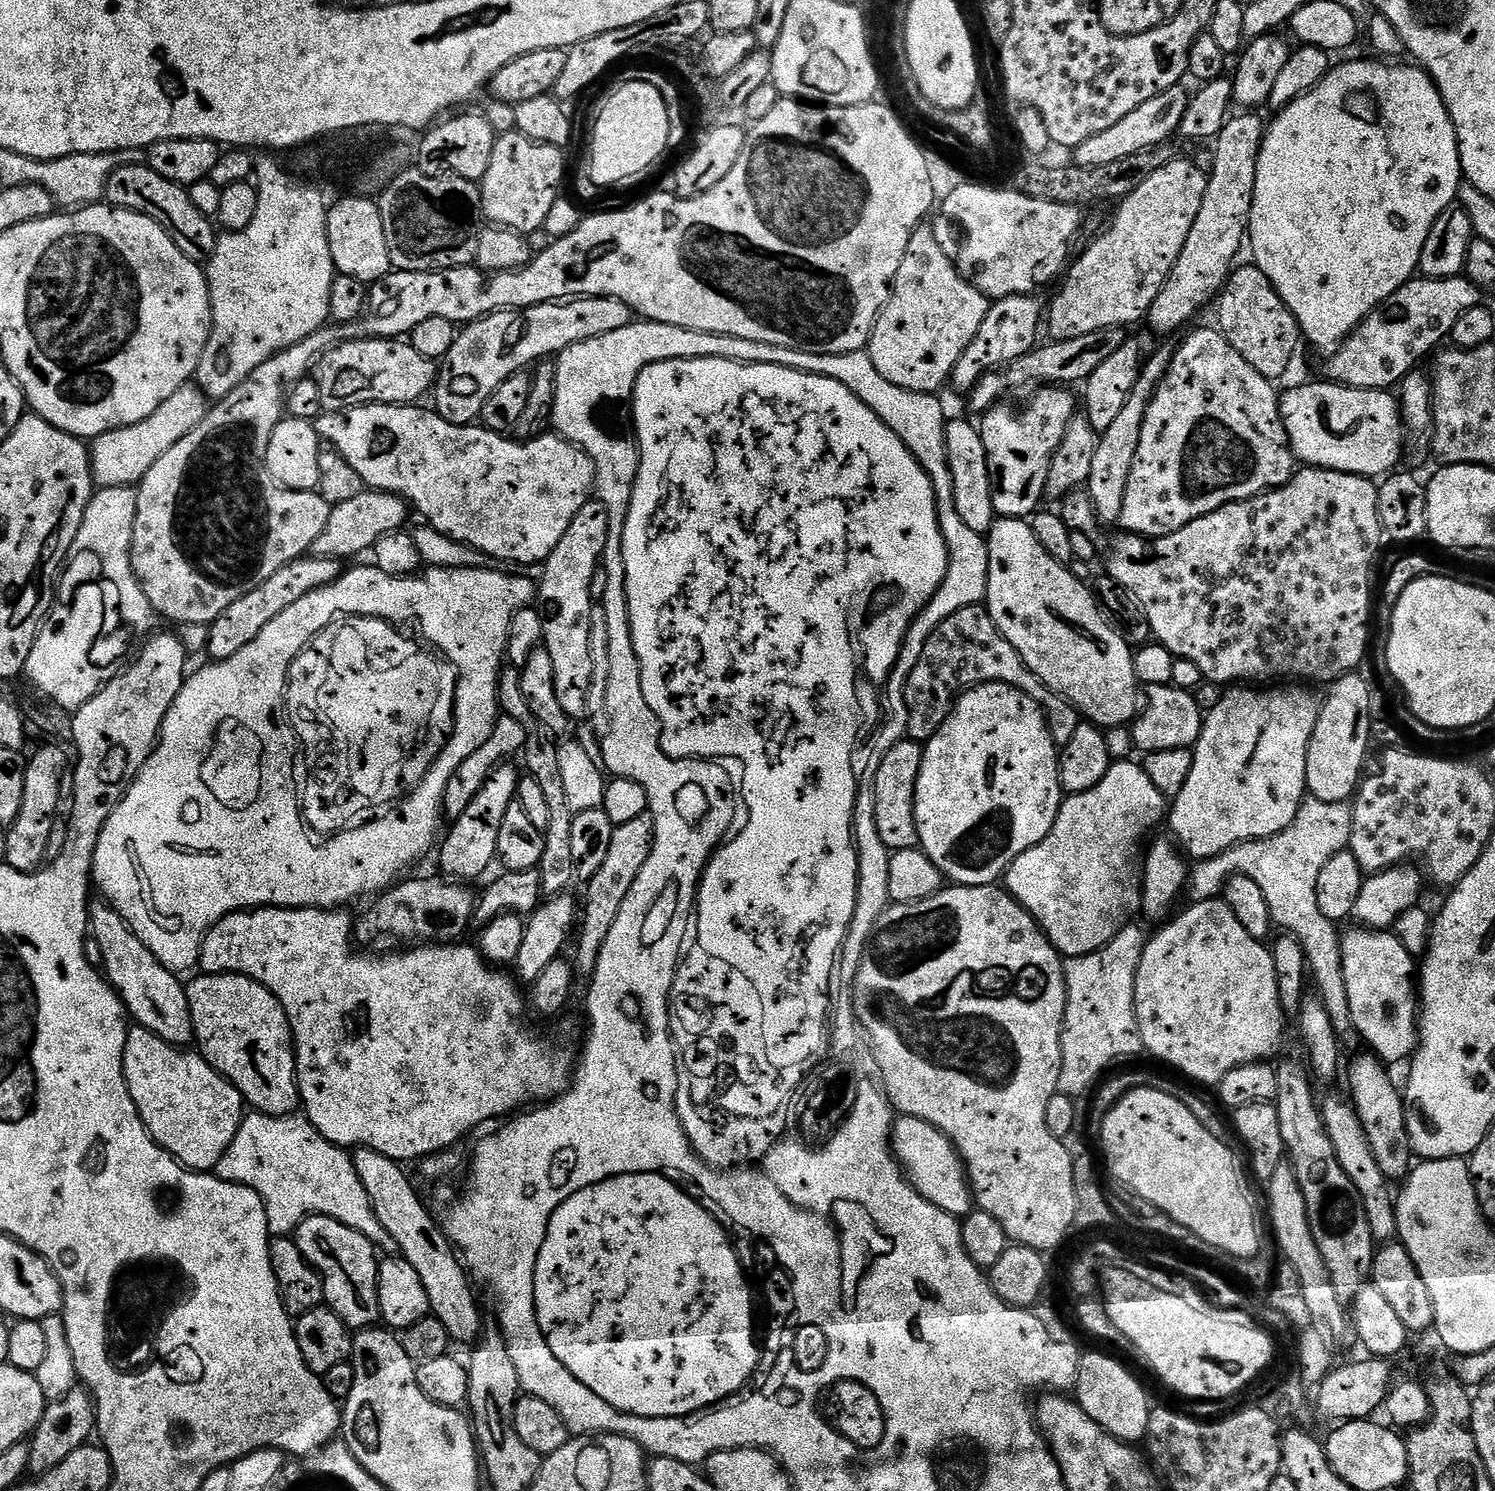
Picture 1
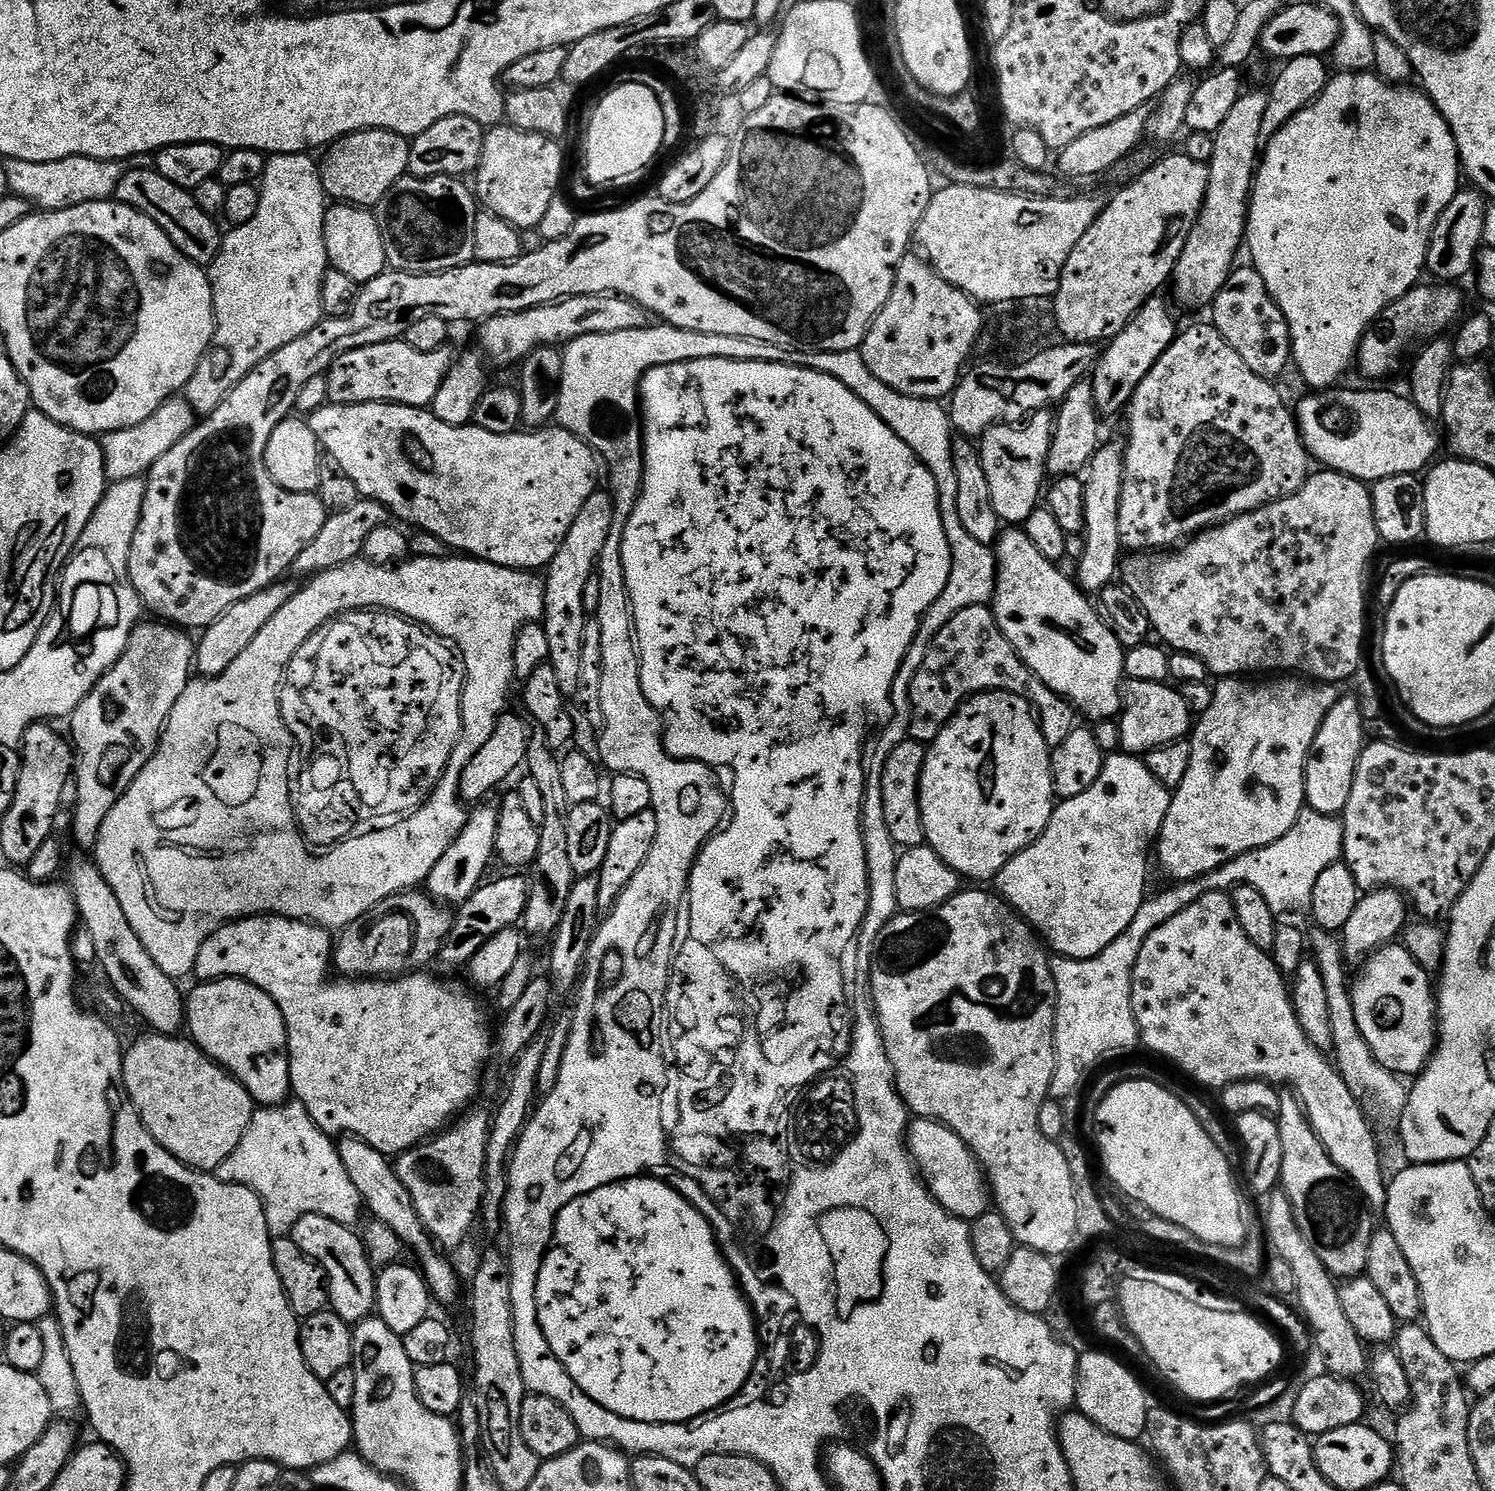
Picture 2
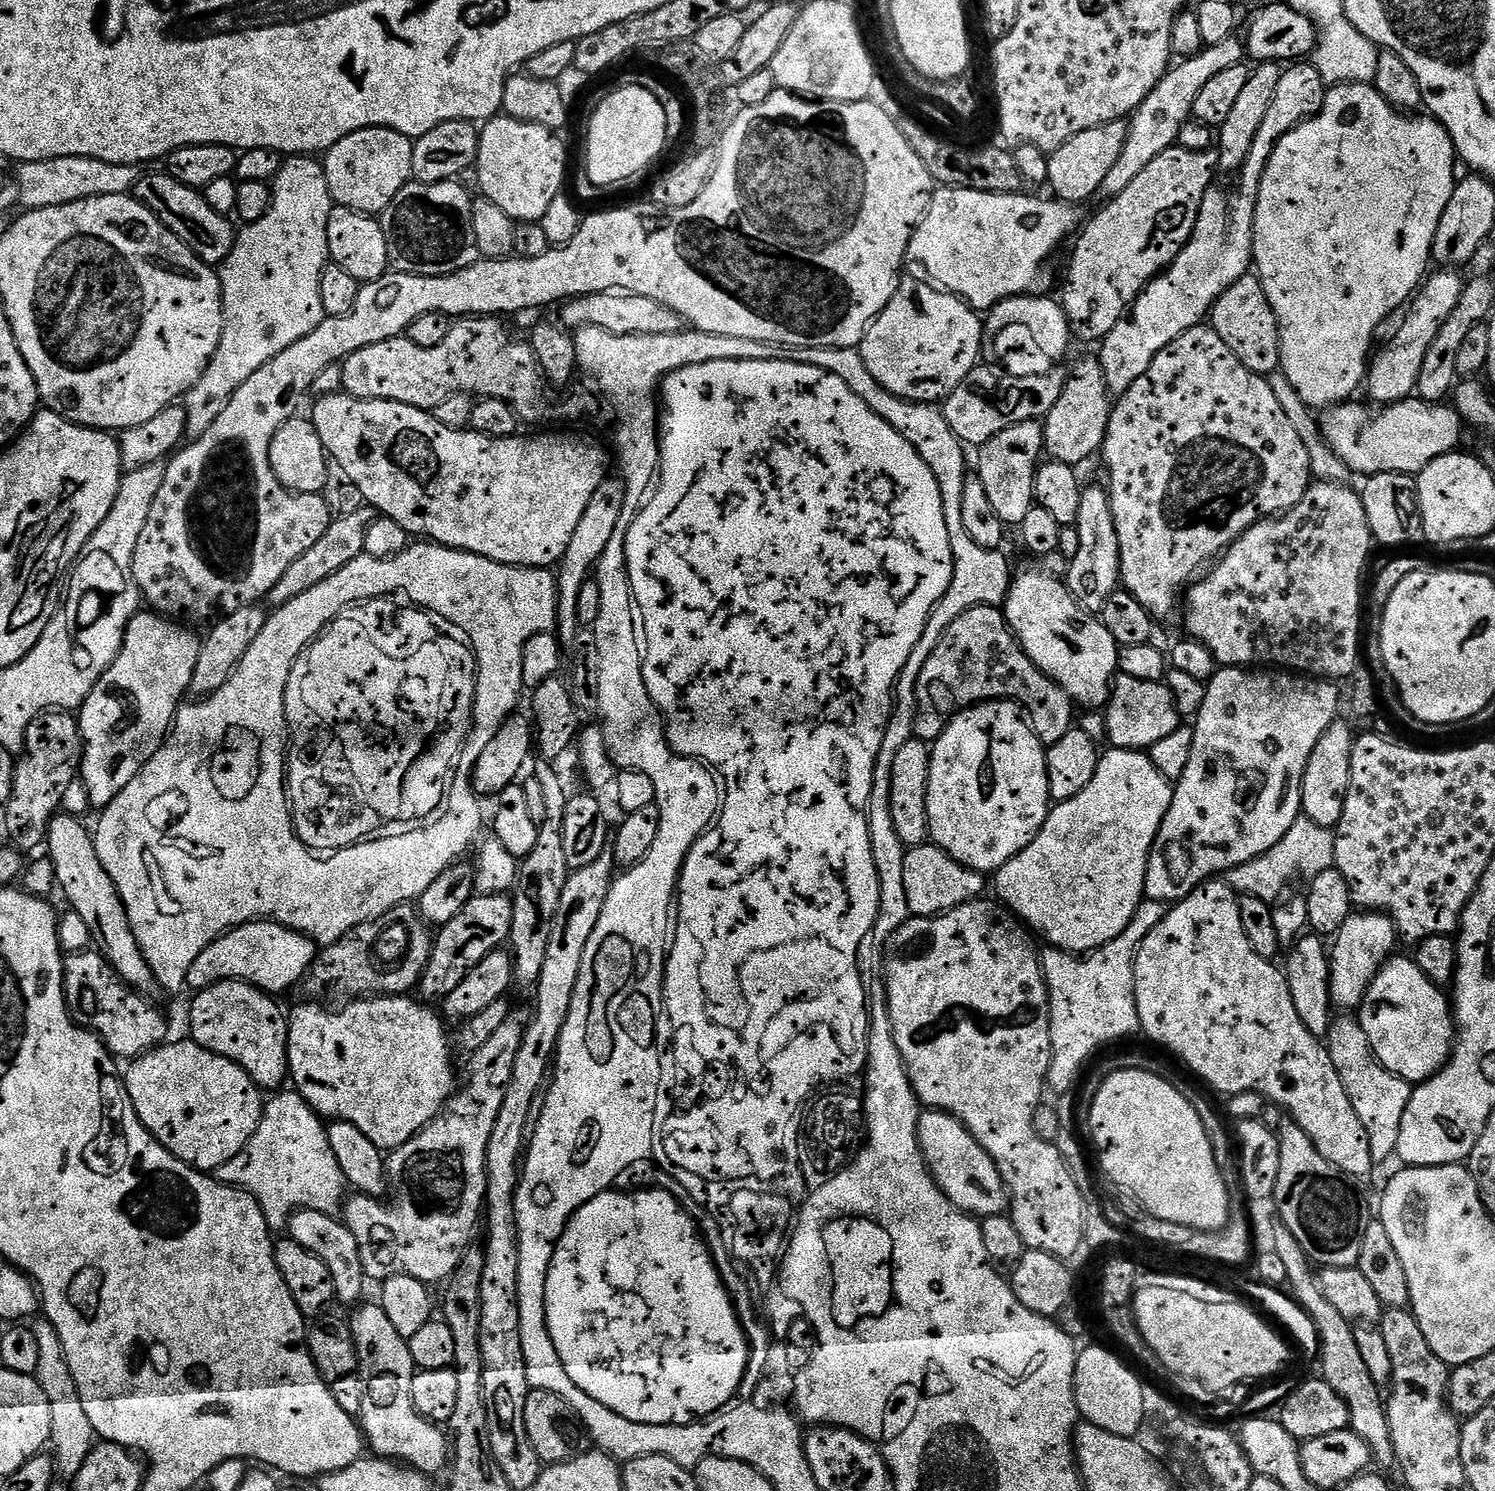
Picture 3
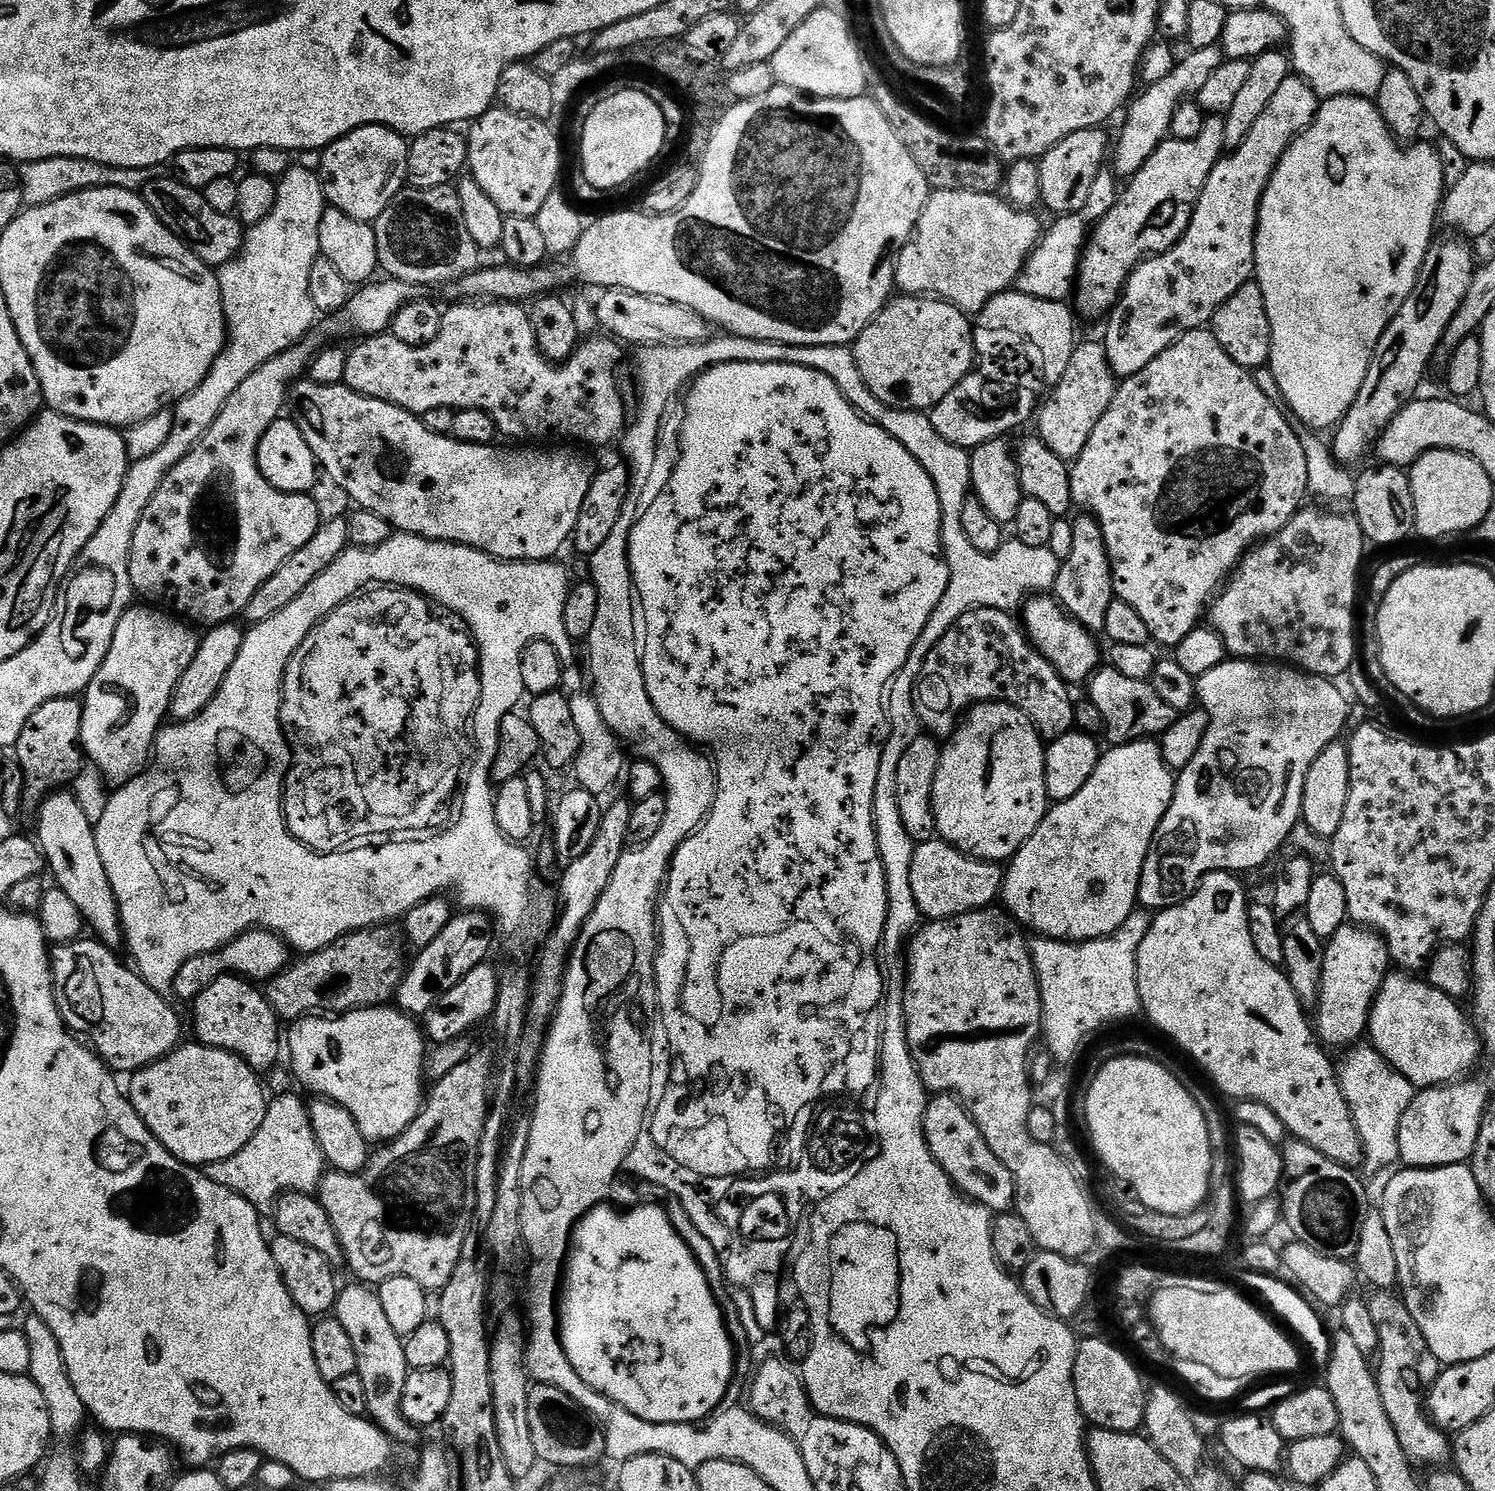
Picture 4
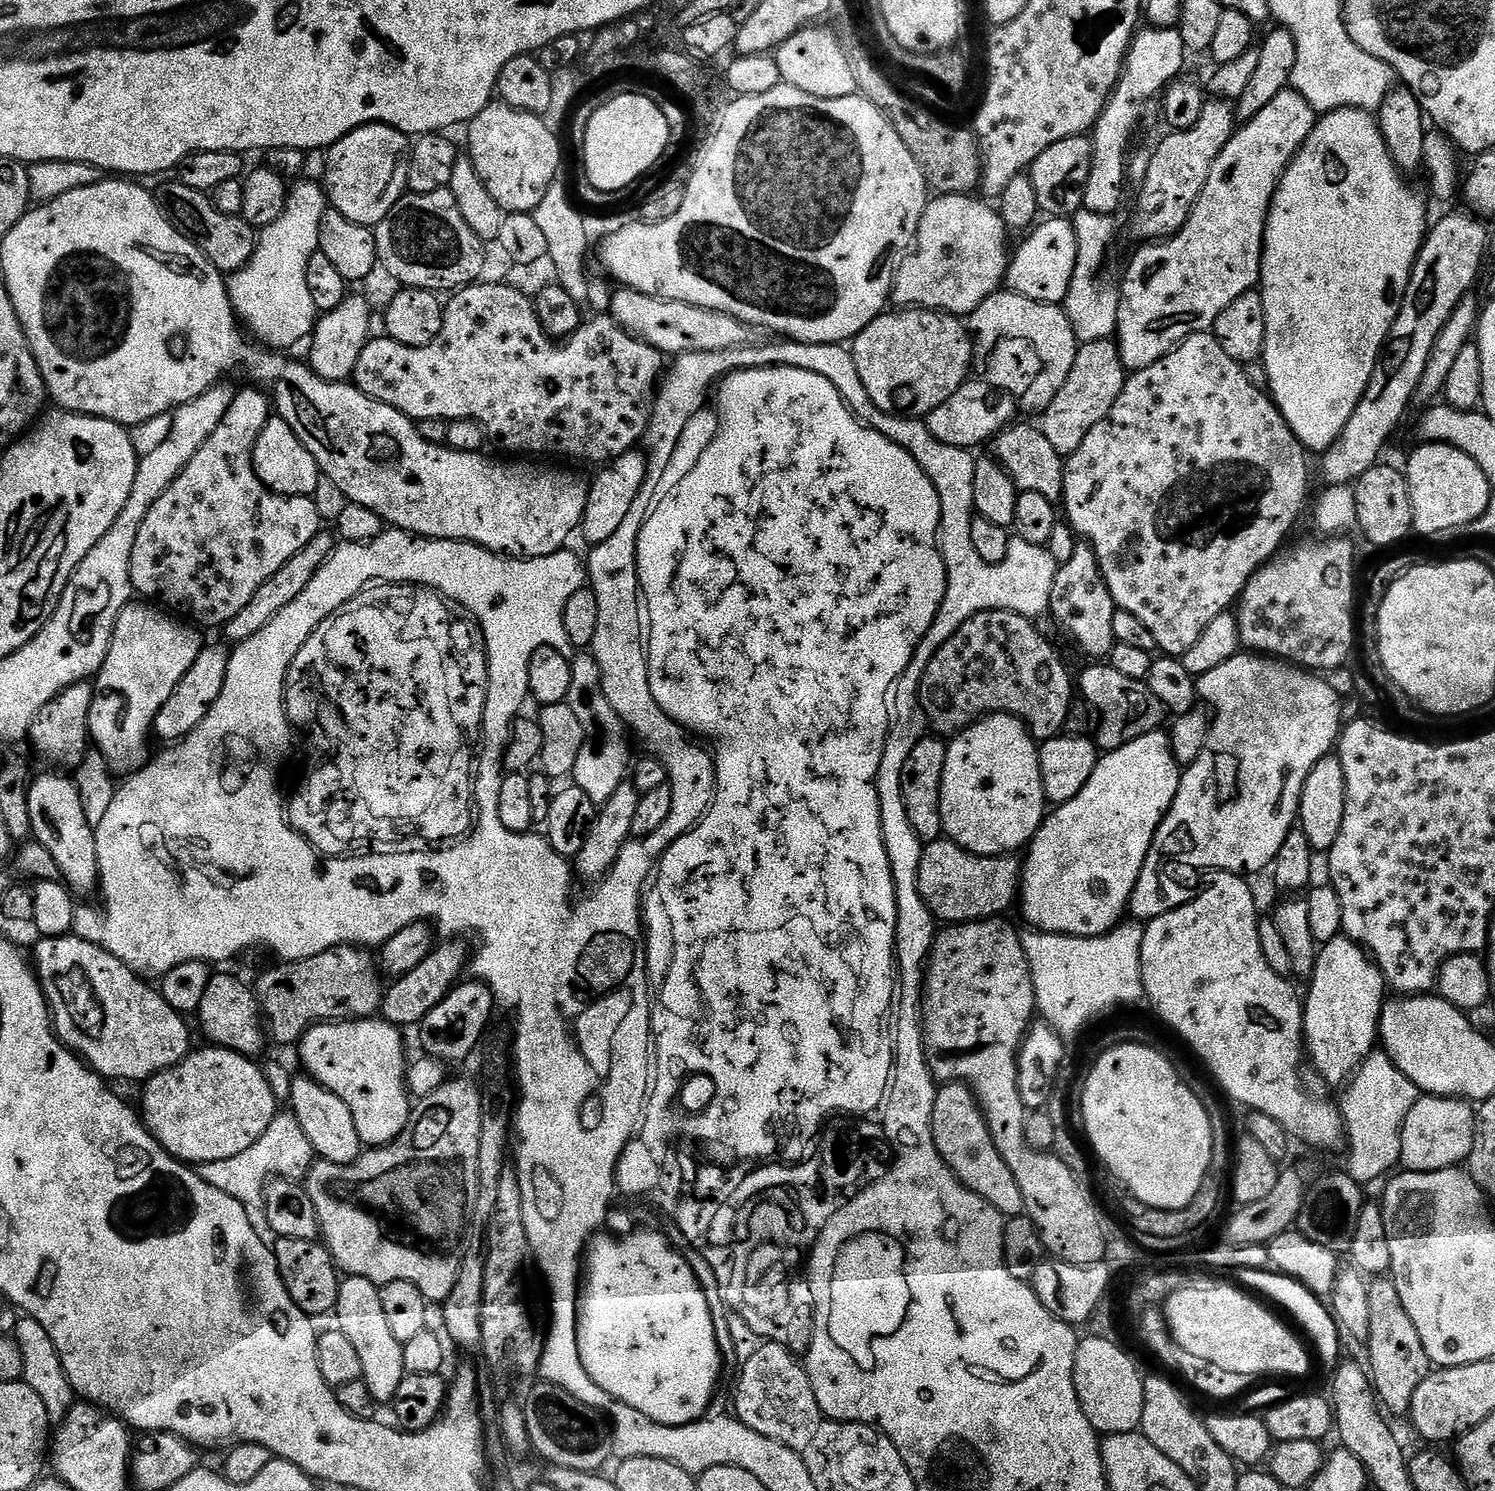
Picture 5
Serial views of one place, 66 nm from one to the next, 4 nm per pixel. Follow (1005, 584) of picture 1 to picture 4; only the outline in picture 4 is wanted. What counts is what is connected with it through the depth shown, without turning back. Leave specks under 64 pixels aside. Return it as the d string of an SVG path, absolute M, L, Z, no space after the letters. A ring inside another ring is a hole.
M1038 594L1023 605L1022 627L1029 640L1045 658L1052 663L1054 670L1069 685L1077 686L1091 681L1094 673L1102 664L1102 648L1096 645L1097 637L1083 628L1073 616L1068 615L1051 595Z

